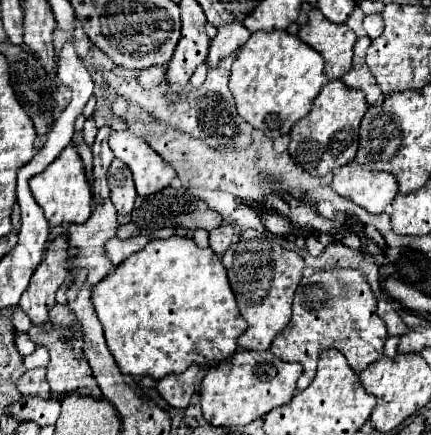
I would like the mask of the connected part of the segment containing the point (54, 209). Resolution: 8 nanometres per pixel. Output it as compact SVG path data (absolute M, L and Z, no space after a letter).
M68 145L54 159L54 163L50 163L42 173L34 175L30 179L30 189L32 189L32 195L34 195L36 203L42 207L42 211L44 211L44 215L46 215L46 219L48 219L50 225L84 223L90 217L92 209L94 209L90 183L86 181L84 165L82 165L82 159L78 157L74 145Z

